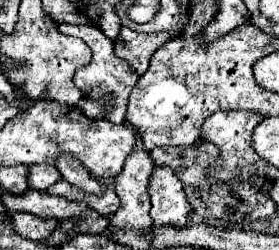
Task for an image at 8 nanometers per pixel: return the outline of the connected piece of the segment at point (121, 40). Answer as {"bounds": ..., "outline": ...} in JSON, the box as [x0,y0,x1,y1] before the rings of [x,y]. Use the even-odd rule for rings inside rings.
{"bounds":[115,27,169,75],"outline":[[[123,27],[119,37],[115,39],[115,55],[127,65],[131,65],[137,71],[137,75],[143,75],[149,67],[149,59],[155,53],[155,49],[167,41],[169,37],[165,33],[147,35]]]}

